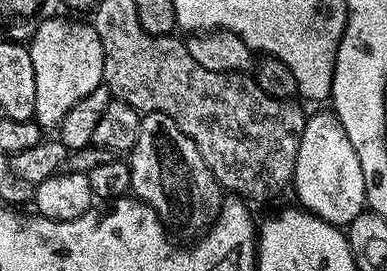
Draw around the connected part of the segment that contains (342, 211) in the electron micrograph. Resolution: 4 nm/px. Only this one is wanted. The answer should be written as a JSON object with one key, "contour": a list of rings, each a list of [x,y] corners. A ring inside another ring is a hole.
{"contour":[[[325,110],[305,119],[291,187],[296,188],[299,207],[328,224],[347,226],[359,212],[365,211],[362,162],[358,162],[358,154],[354,154],[354,146],[350,146],[350,138],[346,138],[346,130],[342,130],[335,112]]]}

